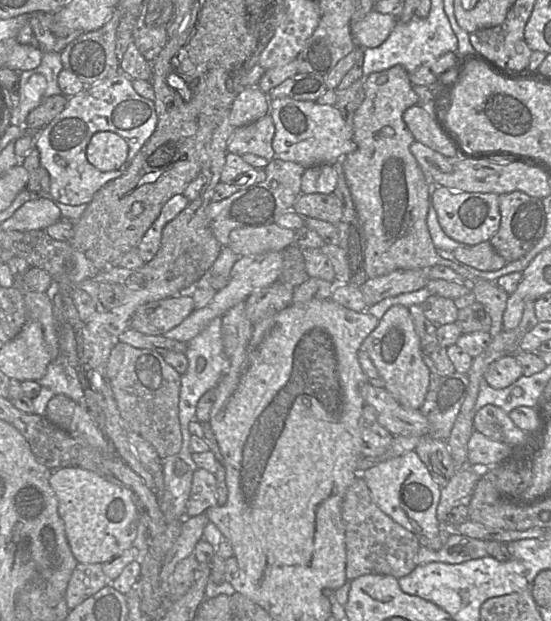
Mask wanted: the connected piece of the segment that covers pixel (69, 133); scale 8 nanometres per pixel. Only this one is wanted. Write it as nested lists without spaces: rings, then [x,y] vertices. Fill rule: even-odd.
[[[120,72],[112,77],[105,78],[85,88],[78,94],[68,97],[65,108],[42,130],[37,131],[34,147],[40,154],[41,167],[50,175],[51,199],[66,205],[77,206],[89,204],[96,192],[107,182],[121,176],[131,163],[134,156],[140,150],[145,141],[153,134],[157,126],[157,113],[152,100],[141,97],[132,86],[132,79]],[[101,131],[110,131],[122,137],[129,146],[129,152],[125,164],[115,171],[100,171],[94,167],[86,157],[86,148],[91,137]]]

